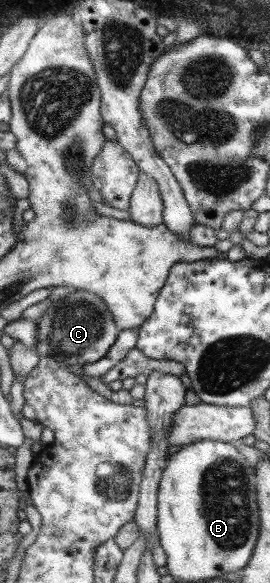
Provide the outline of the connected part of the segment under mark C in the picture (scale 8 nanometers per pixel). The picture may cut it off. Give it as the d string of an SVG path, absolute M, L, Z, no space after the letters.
M71 289L67 296L51 304L49 312L55 312L49 337L51 346L49 357L56 362L65 362L69 366L76 364L85 366L102 361L110 353L111 346L118 340L118 334L121 332L106 302L103 302L99 295L87 290Z

